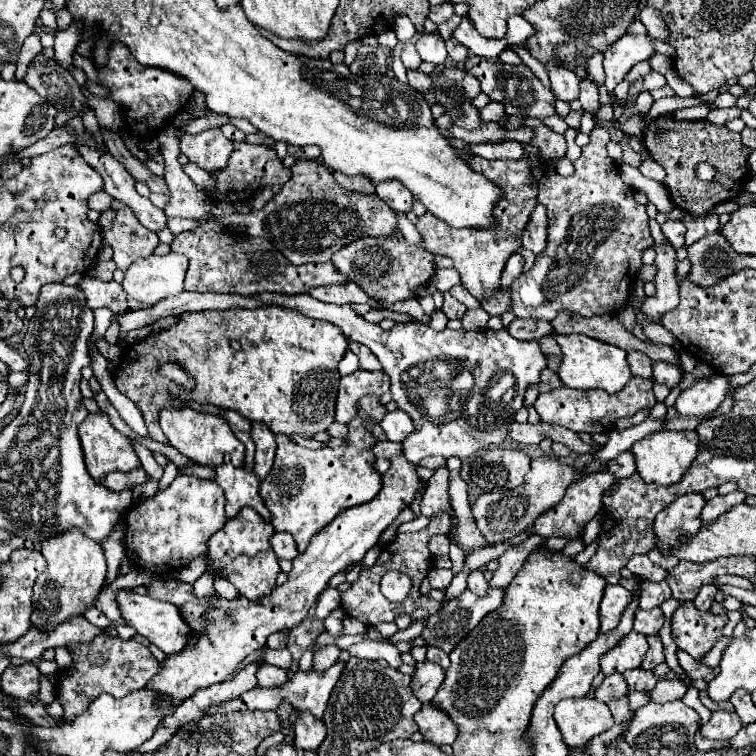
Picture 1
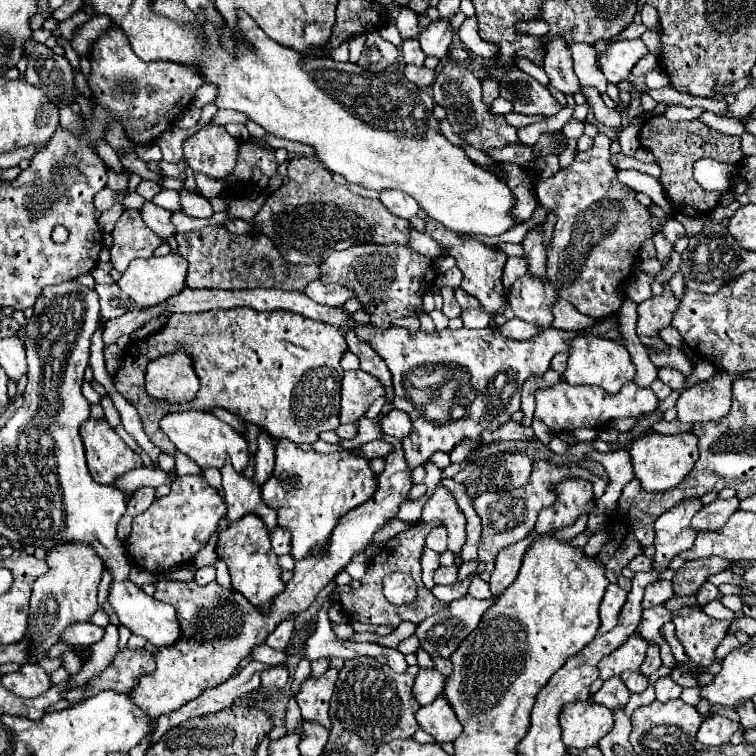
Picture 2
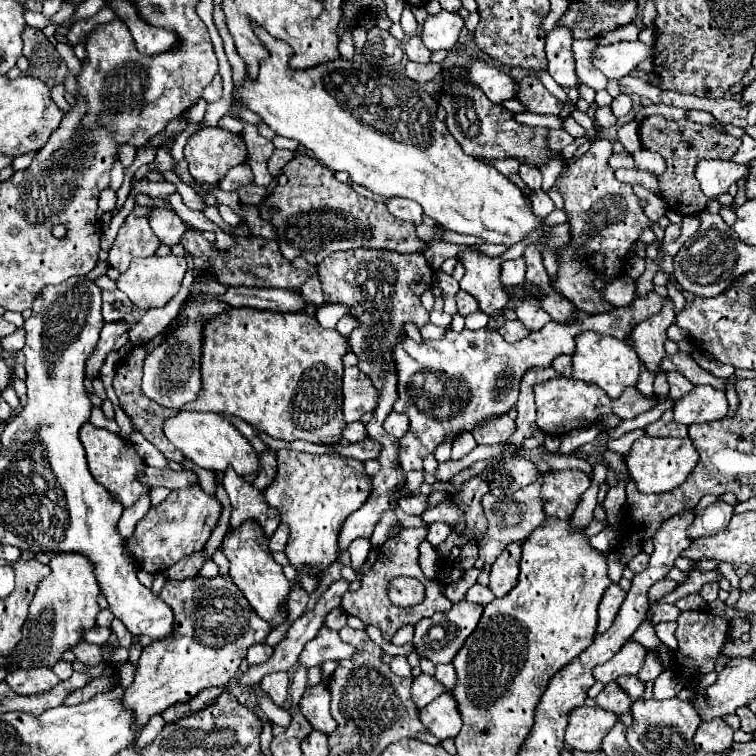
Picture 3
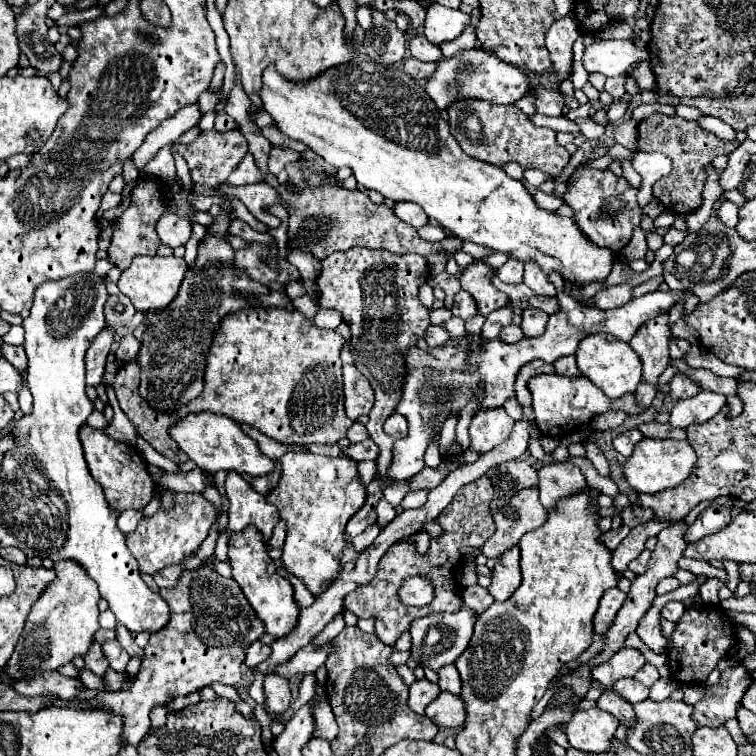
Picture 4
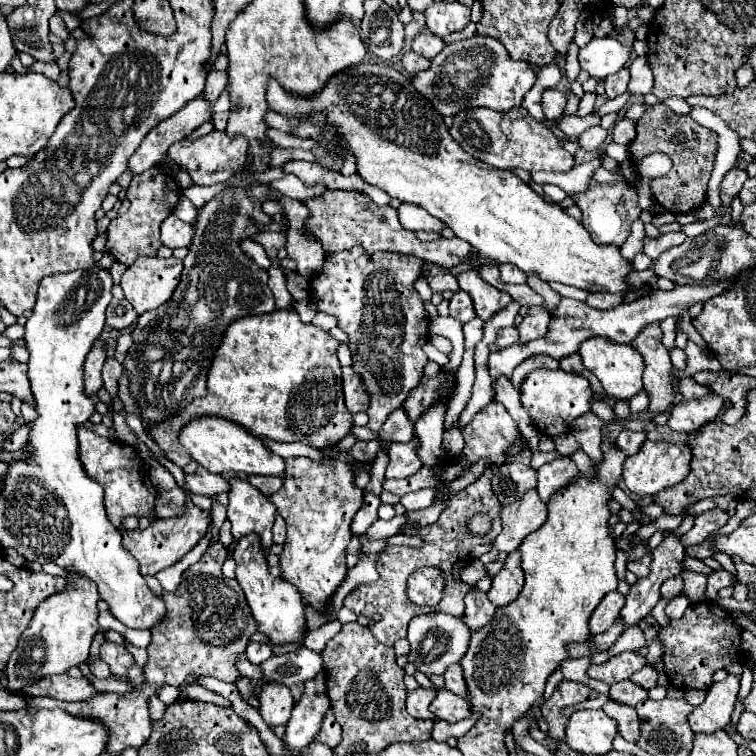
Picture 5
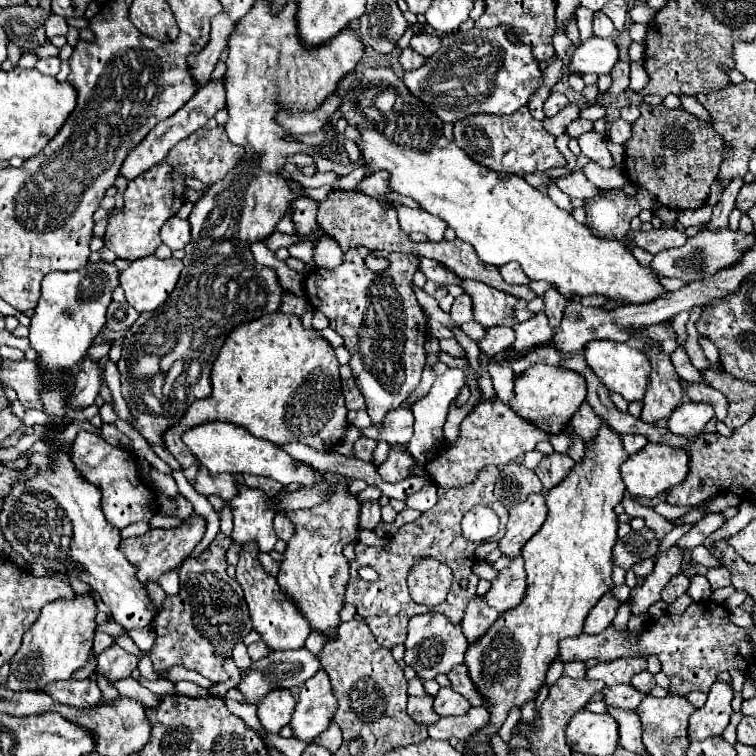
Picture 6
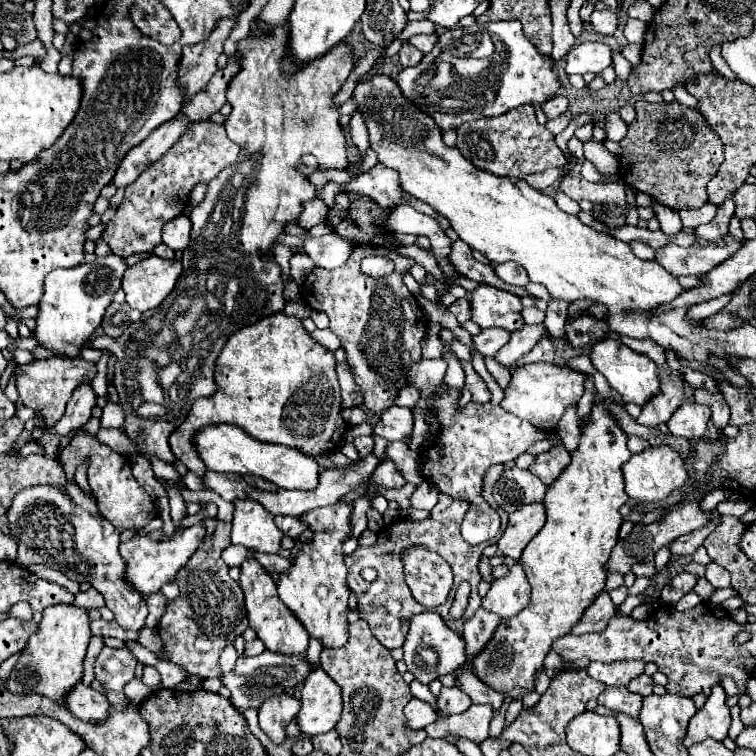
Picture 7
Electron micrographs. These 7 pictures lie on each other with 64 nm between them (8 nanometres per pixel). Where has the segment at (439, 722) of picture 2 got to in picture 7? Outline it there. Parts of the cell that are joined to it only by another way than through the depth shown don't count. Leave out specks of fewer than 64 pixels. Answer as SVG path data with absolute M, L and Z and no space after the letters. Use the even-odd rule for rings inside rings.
M442 686L442 692L438 696L438 706L444 714L460 714L460 712L466 712L470 708L472 700L468 694L464 694L458 686L452 686L452 688L446 688Z

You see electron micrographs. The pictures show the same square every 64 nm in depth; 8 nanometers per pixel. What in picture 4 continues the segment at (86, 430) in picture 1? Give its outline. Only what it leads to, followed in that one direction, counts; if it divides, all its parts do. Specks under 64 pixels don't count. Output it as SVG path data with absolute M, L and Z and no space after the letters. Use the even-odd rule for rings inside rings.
M90 426L80 428L80 442L84 448L88 470L92 478L102 486L110 508L116 510L118 514L122 514L124 510L142 512L148 506L148 502L154 498L156 490L154 490L154 480L146 472L146 464L138 454L138 450L134 446L130 446L130 450L122 450L116 440L108 438L102 430L96 430Z

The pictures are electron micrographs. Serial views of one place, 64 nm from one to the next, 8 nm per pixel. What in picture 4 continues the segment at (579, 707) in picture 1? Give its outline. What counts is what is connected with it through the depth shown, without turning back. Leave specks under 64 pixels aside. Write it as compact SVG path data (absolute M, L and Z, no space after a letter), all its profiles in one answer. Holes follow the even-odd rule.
M600 708L576 710L564 732L568 744L580 752L608 752L610 740L618 728L618 720Z

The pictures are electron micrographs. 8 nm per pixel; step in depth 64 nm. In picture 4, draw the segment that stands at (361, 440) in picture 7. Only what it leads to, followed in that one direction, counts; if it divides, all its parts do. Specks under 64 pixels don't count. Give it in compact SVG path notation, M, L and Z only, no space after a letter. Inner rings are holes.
M372 438L364 440L364 442L358 442L358 444L350 444L350 448L344 450L344 454L356 462L362 462L362 460L376 460L378 458L378 446L374 444Z

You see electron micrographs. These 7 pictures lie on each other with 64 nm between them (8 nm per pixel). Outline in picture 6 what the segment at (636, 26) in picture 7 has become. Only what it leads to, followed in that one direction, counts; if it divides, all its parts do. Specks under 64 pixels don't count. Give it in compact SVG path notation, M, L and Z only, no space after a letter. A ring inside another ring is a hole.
M630 22L628 24L628 36L634 42L644 42L644 38L646 38L646 26L644 24L638 24L638 22Z

